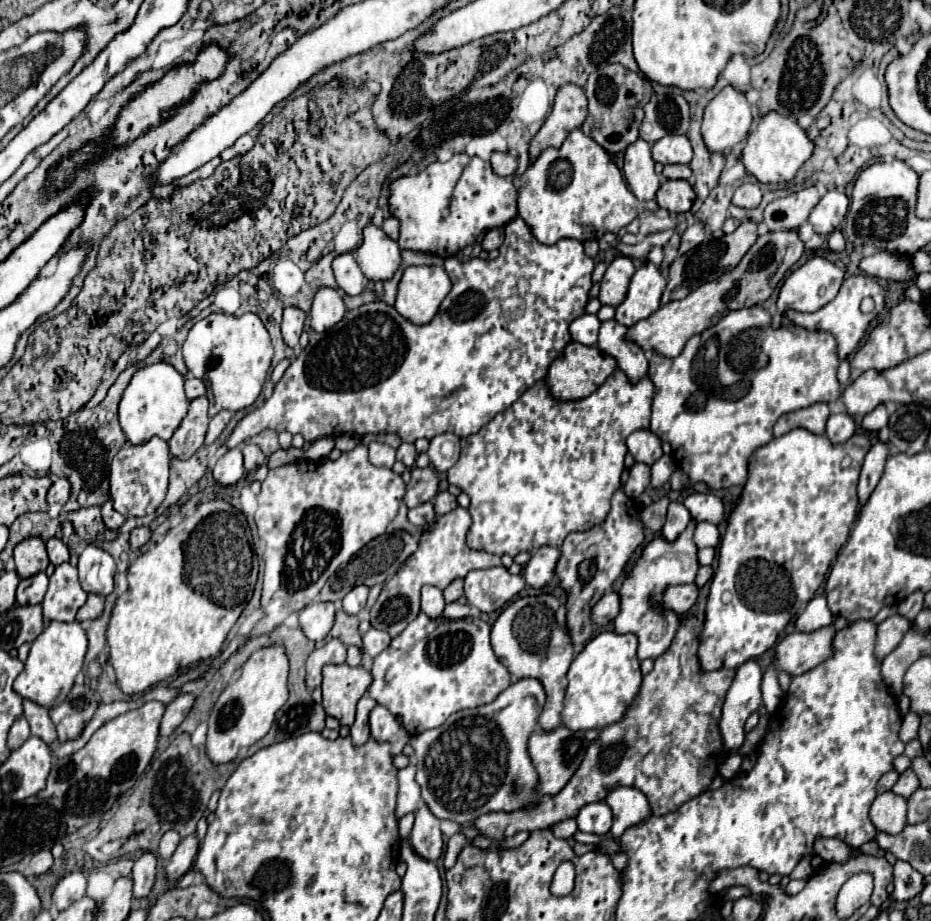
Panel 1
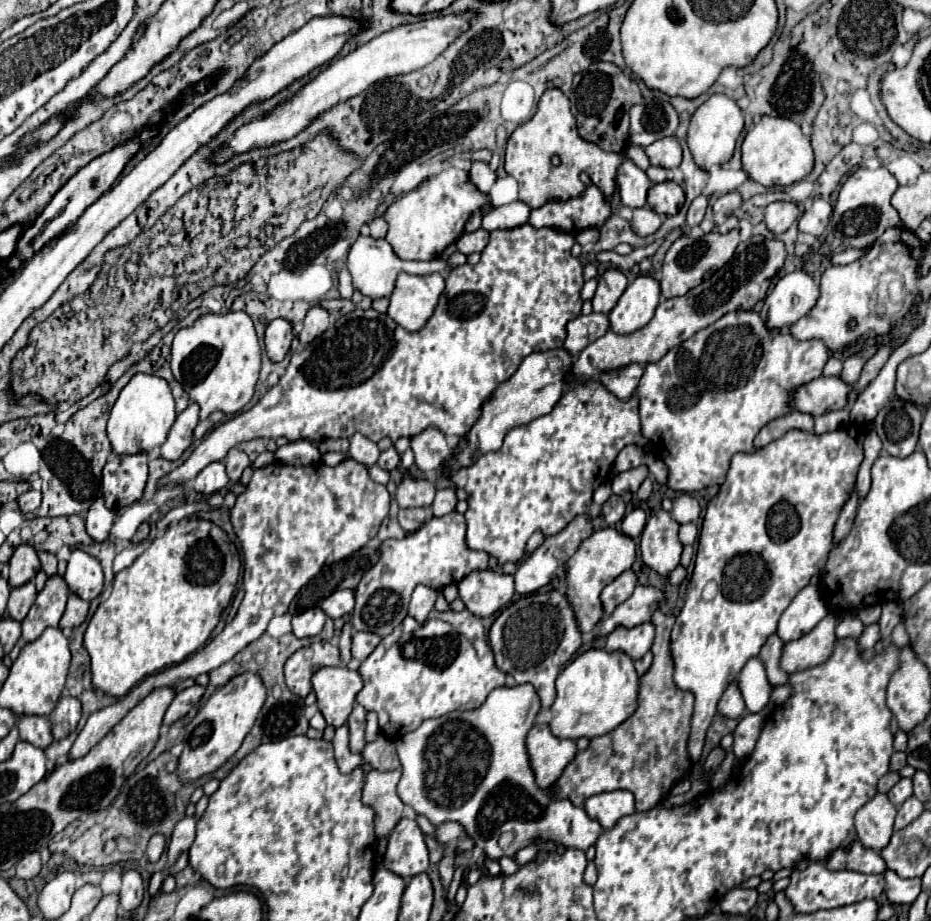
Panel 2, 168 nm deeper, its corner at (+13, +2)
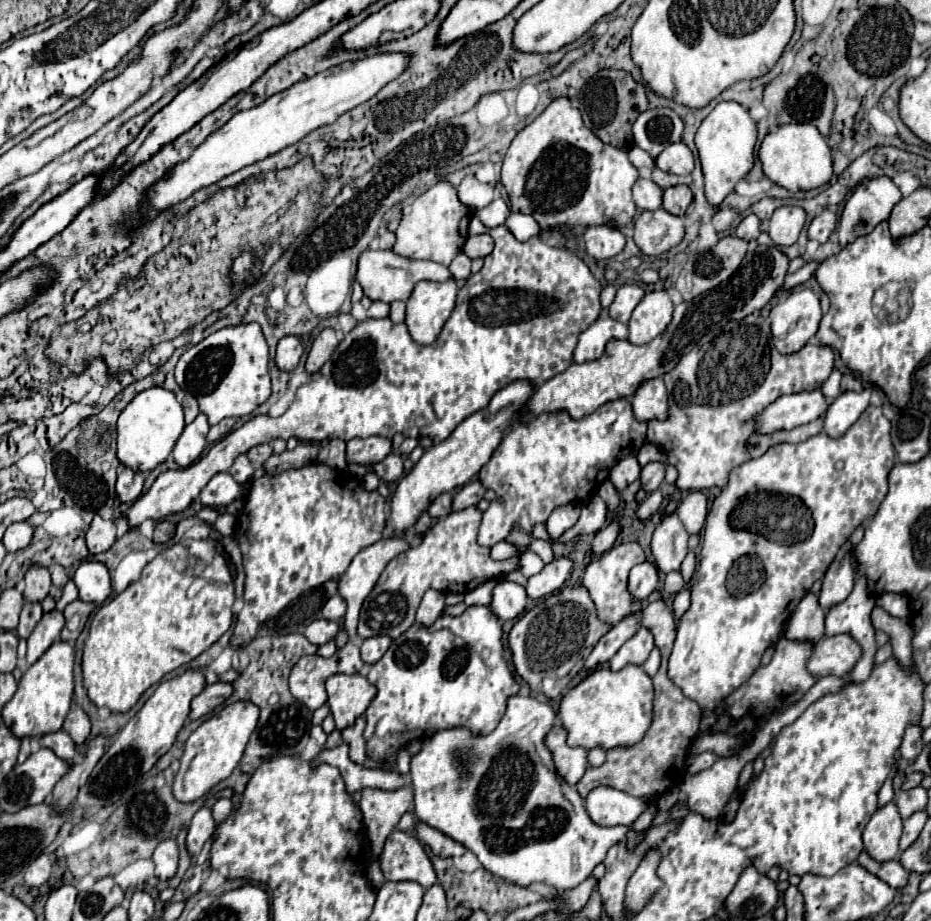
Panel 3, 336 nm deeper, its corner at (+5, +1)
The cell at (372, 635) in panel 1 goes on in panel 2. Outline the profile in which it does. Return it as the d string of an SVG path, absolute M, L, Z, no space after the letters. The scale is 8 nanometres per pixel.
M355 632L353 634L353 646L351 646L351 654L357 660L365 660L381 642L381 636L375 636L373 632Z

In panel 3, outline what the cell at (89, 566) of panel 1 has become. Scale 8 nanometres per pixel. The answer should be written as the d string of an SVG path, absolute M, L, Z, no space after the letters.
M83 561L73 575L73 581L79 589L81 601L91 601L95 605L101 605L111 595L109 571L99 561Z

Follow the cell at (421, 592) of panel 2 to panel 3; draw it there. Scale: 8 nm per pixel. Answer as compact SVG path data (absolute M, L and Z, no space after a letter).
M429 589L425 595L423 595L423 601L417 609L417 623L429 627L435 623L437 617L441 617L445 609L445 593L439 593L435 589Z

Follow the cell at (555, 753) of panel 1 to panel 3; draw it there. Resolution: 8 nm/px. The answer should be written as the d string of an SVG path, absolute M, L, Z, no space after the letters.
M553 727L545 739L547 747L553 753L553 761L557 767L557 773L575 787L579 779L583 777L587 769L587 749L583 747L569 747L567 743L567 731L563 727Z

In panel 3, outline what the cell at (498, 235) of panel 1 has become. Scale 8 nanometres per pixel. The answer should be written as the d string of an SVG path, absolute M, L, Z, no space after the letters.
M483 233L483 235L477 235L477 237L469 237L463 245L463 253L469 257L469 259L477 259L477 257L487 257L493 249L493 239L491 235Z

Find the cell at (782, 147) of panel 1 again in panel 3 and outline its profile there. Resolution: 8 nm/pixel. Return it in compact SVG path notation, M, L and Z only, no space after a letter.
M781 125L775 133L769 133L759 149L759 159L763 163L763 173L773 183L789 191L809 191L825 185L833 175L831 149L825 137L815 129L815 125Z

